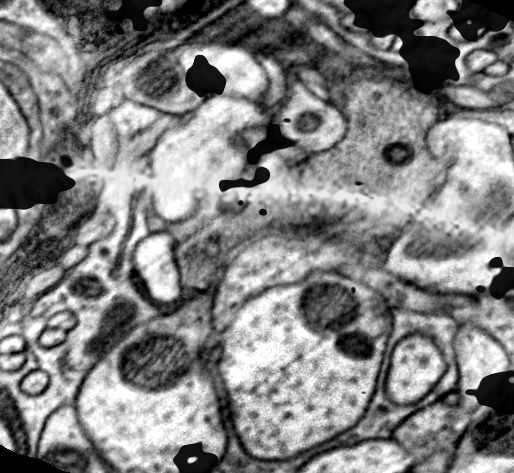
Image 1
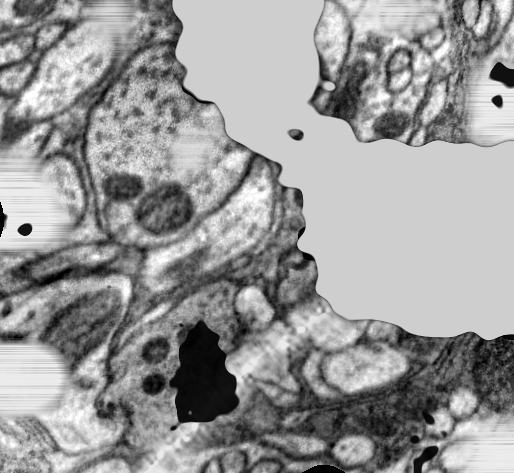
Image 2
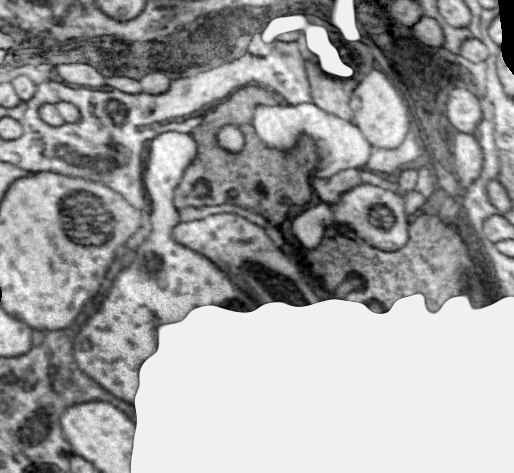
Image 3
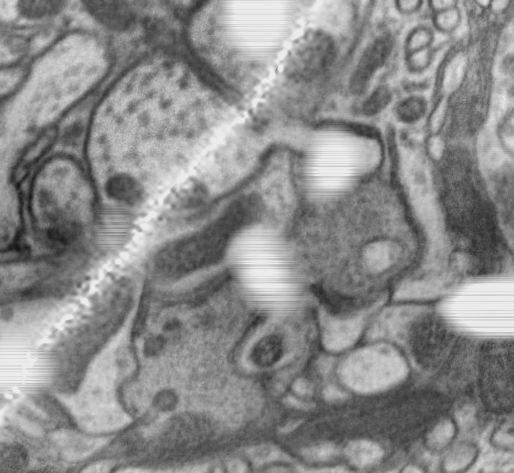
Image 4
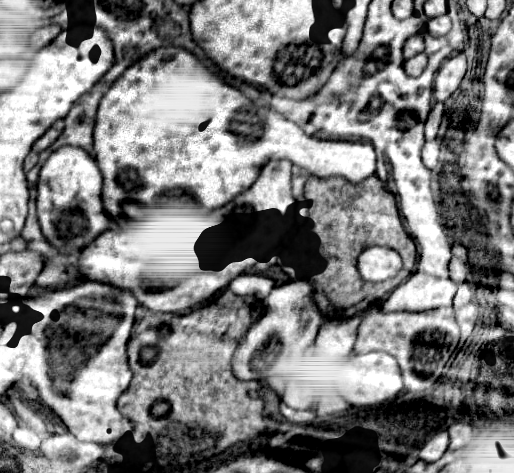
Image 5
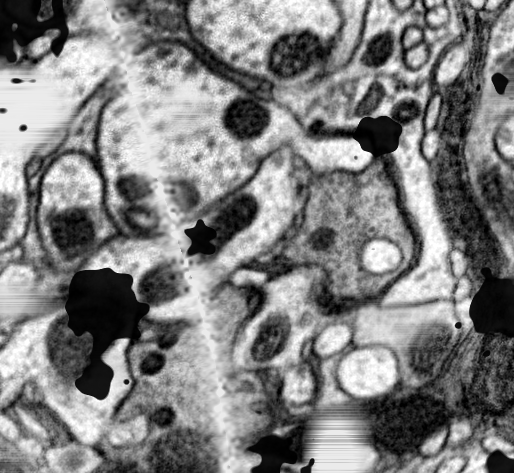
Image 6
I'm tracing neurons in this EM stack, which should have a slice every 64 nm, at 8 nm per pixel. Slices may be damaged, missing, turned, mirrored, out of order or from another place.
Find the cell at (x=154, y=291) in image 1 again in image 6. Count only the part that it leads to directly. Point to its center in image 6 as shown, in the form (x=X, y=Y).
(x=163, y=128)

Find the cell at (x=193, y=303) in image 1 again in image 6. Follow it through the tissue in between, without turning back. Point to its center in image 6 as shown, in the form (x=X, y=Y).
(x=260, y=17)

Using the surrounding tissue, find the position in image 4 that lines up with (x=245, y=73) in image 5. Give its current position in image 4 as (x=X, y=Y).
(x=241, y=84)

